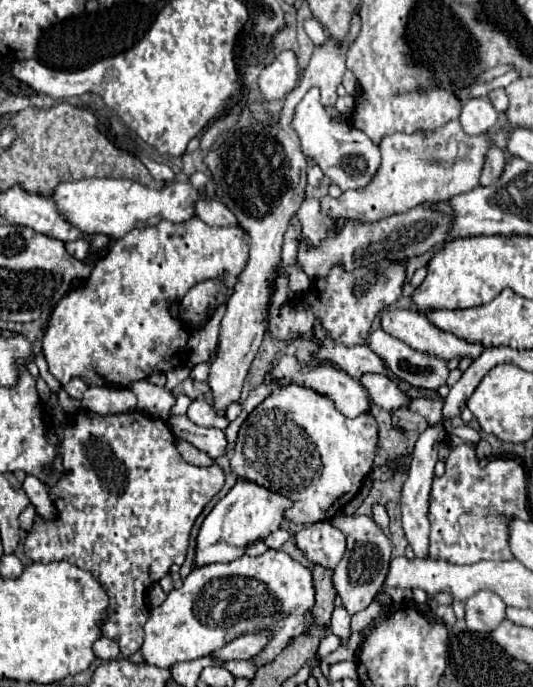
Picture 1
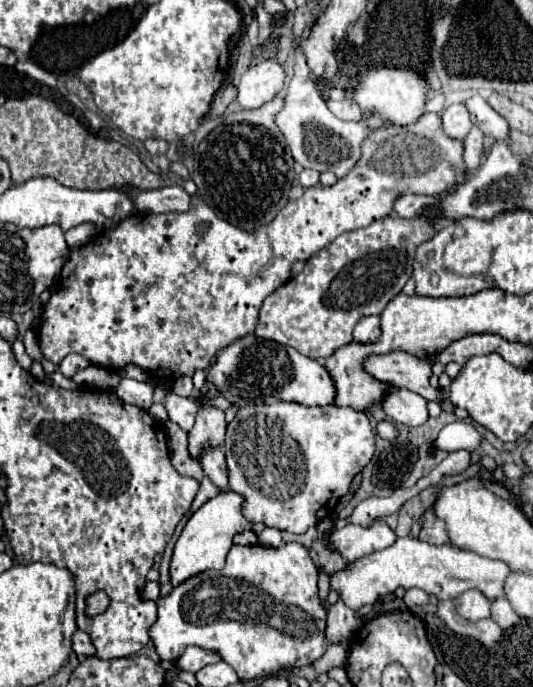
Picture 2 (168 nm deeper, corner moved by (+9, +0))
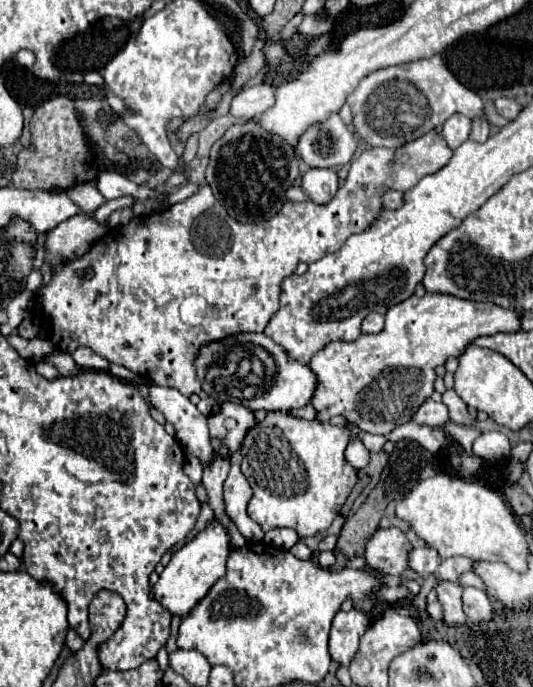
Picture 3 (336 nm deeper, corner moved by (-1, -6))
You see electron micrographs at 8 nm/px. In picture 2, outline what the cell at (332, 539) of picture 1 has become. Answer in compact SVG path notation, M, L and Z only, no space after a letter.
M374 520L370 526L348 524L332 534L330 548L340 550L346 560L358 560L376 550L384 550L396 542L396 534L384 520Z

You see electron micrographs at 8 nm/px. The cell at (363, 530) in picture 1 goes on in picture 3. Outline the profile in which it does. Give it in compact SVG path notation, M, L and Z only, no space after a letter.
M350 610L350 612L338 612L332 620L332 630L330 630L330 656L338 664L348 666L352 656L358 652L360 646L360 636L370 628L370 618L360 612L360 610Z

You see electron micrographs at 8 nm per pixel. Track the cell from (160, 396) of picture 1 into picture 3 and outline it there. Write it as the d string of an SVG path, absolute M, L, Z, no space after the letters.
M54 350L54 354L48 356L46 360L52 362L62 376L76 376L76 372L78 372L76 362L72 360L72 356L66 354L66 352L62 352L62 350Z

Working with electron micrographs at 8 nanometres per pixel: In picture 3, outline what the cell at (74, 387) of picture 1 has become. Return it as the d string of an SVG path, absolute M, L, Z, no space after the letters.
M78 348L74 354L72 354L74 362L78 364L78 368L82 370L96 370L96 372L108 372L110 368L110 362L102 356L98 356L96 352L92 352L90 348Z

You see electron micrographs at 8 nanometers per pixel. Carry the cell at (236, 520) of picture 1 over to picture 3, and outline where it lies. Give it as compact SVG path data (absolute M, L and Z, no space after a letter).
M212 520L196 538L192 538L188 544L184 544L176 554L172 554L172 560L160 574L160 580L154 584L152 594L154 598L170 610L170 614L186 616L200 598L206 596L210 586L224 576L226 572L226 560L232 552L228 528L220 520Z

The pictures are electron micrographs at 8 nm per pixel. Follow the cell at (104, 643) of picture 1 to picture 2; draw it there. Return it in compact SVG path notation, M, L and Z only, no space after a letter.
M76 630L72 634L72 650L78 654L78 656L94 656L94 646L90 642L90 636L82 630Z

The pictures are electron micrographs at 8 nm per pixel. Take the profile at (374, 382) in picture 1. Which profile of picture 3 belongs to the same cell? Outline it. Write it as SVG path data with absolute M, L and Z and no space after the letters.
M428 398L412 418L420 426L444 426L448 422L448 408L442 402Z

